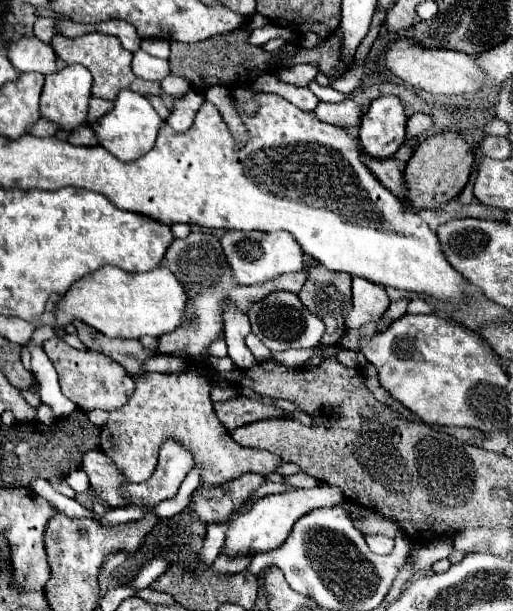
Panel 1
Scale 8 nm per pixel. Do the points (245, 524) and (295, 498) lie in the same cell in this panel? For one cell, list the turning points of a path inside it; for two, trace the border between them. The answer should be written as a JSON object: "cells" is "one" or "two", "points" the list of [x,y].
{"cells":"one","points":[[278,507]]}

